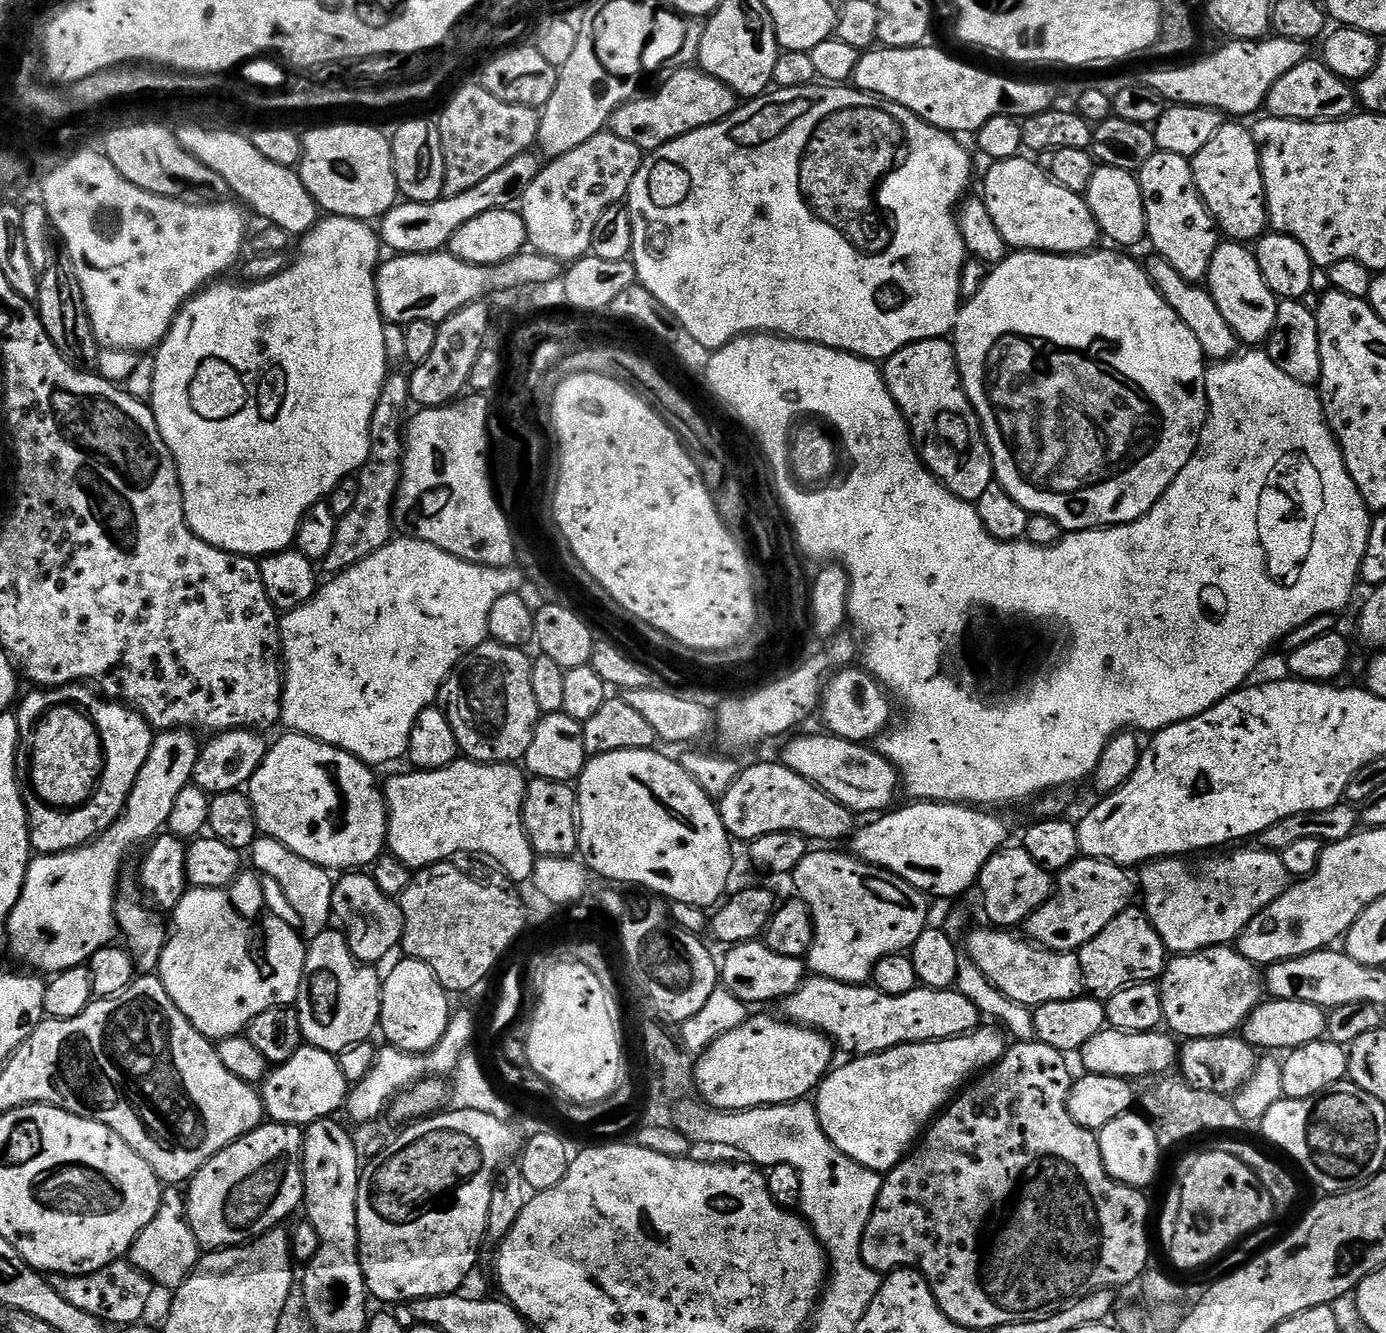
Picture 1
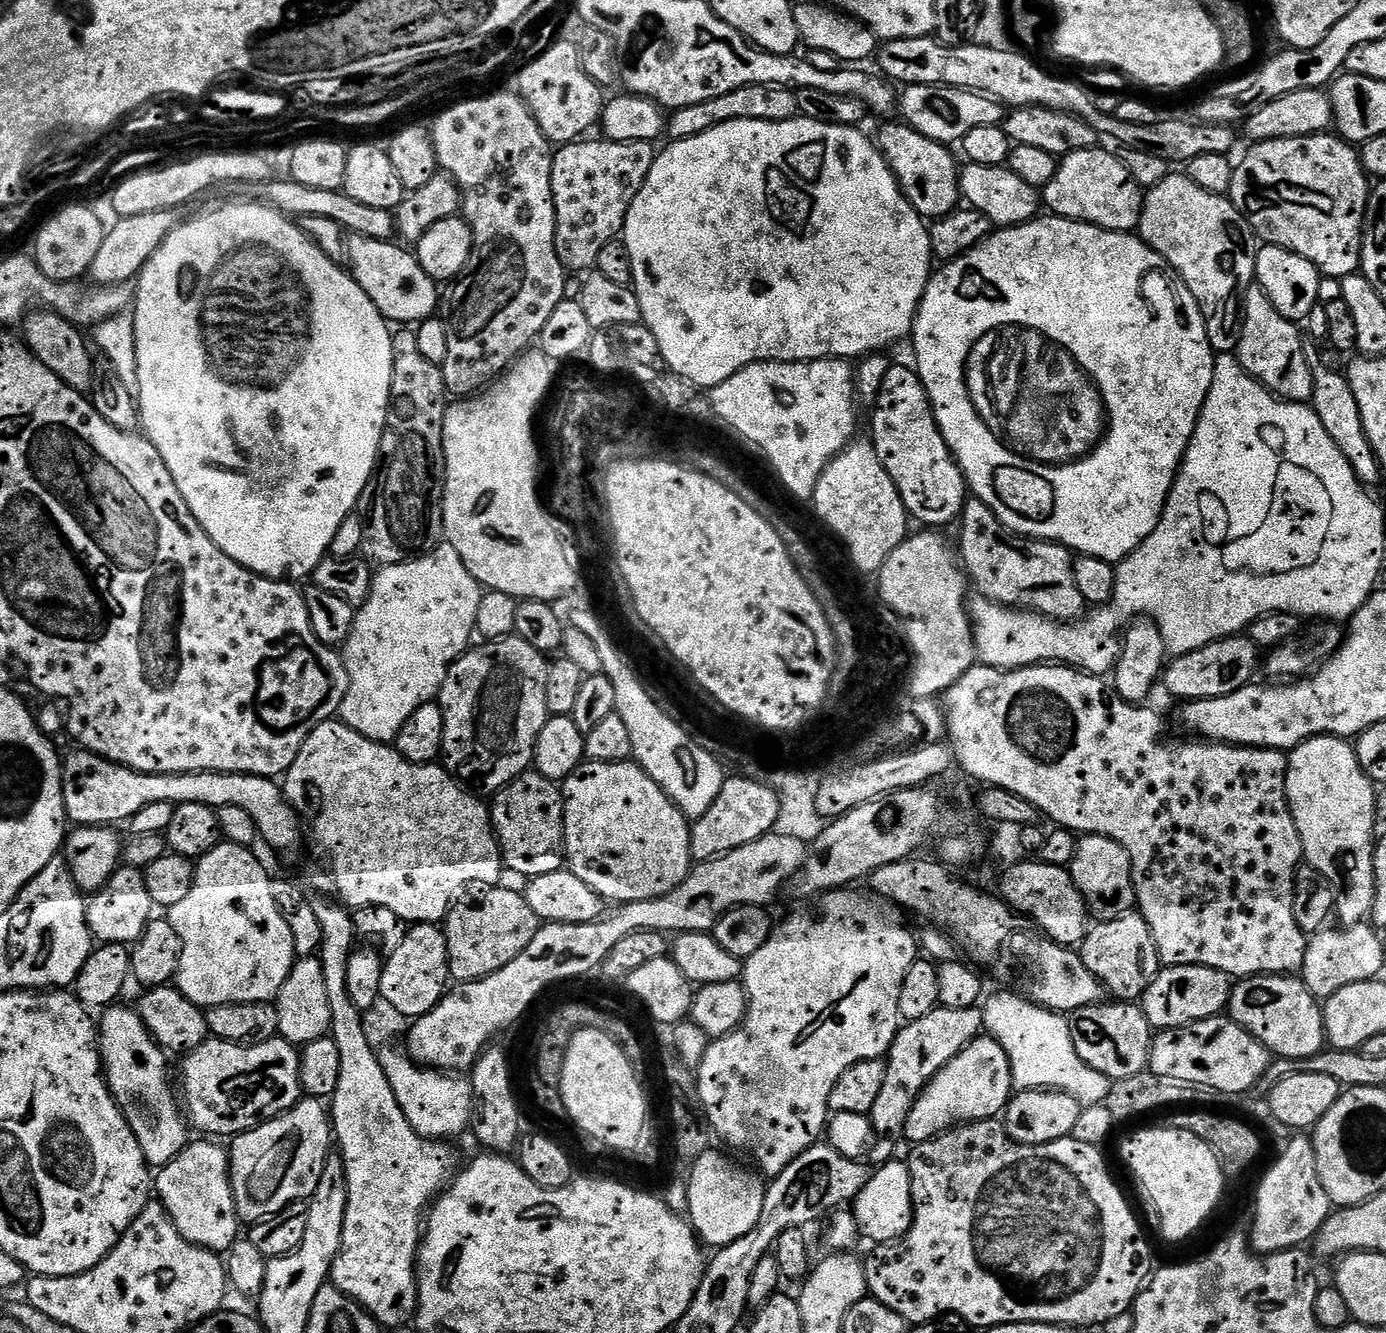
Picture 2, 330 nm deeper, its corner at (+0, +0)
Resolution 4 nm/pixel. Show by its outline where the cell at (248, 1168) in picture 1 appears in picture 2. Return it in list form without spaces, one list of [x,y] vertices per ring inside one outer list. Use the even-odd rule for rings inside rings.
[[[311,1098],[300,1103],[273,1120],[266,1120],[257,1128],[231,1137],[228,1148],[228,1173],[234,1190],[236,1212],[245,1225],[259,1224],[269,1216],[277,1216],[287,1204],[311,1200],[314,1190],[318,1190],[318,1178],[322,1178],[322,1166],[328,1160],[334,1144],[334,1133],[330,1123],[330,1112],[325,1101]]]

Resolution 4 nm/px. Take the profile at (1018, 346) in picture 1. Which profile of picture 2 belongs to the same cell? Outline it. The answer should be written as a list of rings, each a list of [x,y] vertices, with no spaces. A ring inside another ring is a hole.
[[[1051,214],[1045,215],[1045,217],[1045,220],[1037,218],[1028,221],[1027,224],[1017,224],[1010,228],[1000,228],[993,231],[988,239],[983,240],[978,246],[974,246],[966,254],[962,254],[957,260],[947,261],[941,267],[944,269],[941,272],[939,269],[929,279],[924,296],[920,299],[920,308],[916,312],[916,321],[912,323],[910,333],[912,348],[916,351],[914,371],[920,377],[920,381],[924,383],[928,400],[932,403],[932,412],[936,415],[936,424],[939,425],[940,432],[943,433],[948,447],[952,449],[956,463],[963,469],[971,495],[975,499],[986,502],[986,506],[990,506],[990,510],[995,516],[1011,532],[1016,532],[1019,536],[1030,536],[1033,540],[1050,540],[1054,544],[1064,545],[1065,548],[1076,554],[1119,562],[1125,560],[1142,542],[1146,542],[1146,538],[1155,530],[1162,518],[1172,483],[1176,481],[1176,473],[1180,471],[1180,465],[1184,463],[1184,455],[1188,449],[1188,444],[1192,441],[1200,411],[1206,402],[1206,394],[1212,385],[1216,356],[1210,346],[1210,338],[1206,334],[1206,322],[1202,318],[1202,310],[1198,306],[1194,294],[1190,294],[1186,282],[1182,282],[1182,278],[1168,265],[1166,258],[1159,256],[1154,249],[1140,239],[1139,235],[1126,232],[1108,232],[1105,228],[1095,228],[1092,224],[1080,224],[1076,220],[1064,220],[1060,216]]]

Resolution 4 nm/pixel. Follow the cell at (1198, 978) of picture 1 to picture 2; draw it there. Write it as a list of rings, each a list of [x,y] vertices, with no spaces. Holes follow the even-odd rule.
[[[1292,974],[1245,976],[1237,979],[1228,999],[1227,1015],[1251,1036],[1258,1038],[1273,1057],[1282,1060],[1309,1060],[1325,1051],[1324,1010],[1321,1001]]]

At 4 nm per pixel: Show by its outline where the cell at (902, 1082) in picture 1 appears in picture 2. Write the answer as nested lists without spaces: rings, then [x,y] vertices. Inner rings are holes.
[[[981,1034],[977,1040],[970,1042],[938,1074],[933,1080],[929,1080],[927,1086],[920,1092],[920,1097],[914,1102],[914,1110],[910,1110],[910,1118],[906,1118],[906,1126],[902,1129],[903,1135],[908,1135],[909,1145],[915,1146],[941,1136],[961,1124],[970,1124],[973,1120],[991,1120],[999,1117],[1008,1107],[1009,1100],[1014,1095],[1012,1086],[1012,1067],[1006,1050],[997,1040],[987,1034]]]

